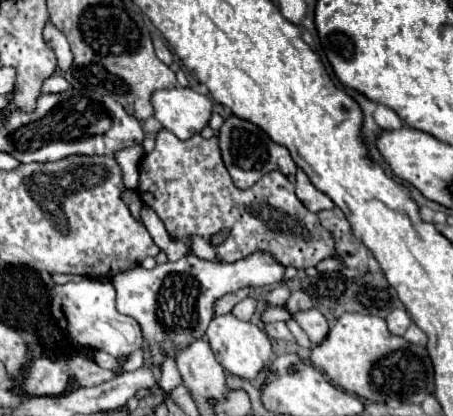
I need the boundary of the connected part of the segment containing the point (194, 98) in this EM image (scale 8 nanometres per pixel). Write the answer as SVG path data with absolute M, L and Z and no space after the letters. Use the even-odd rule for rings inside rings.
M191 87L155 91L151 103L155 109L155 119L163 125L163 129L183 141L201 133L213 113L213 101Z

